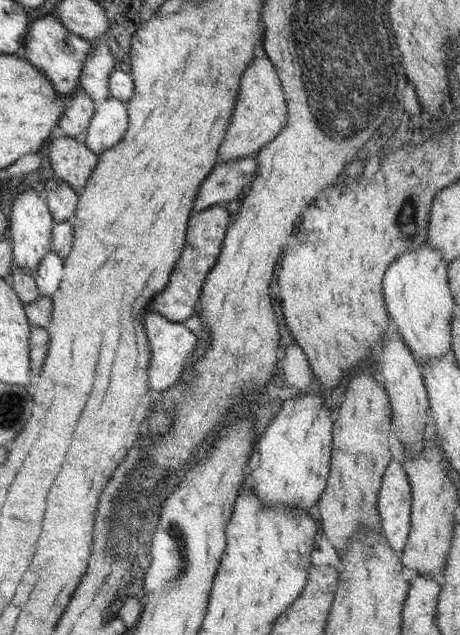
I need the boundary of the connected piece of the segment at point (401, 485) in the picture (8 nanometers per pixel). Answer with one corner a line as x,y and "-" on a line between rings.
392,459
383,474
377,511
386,542
395,551
402,551
406,547
411,529
411,504
412,489
407,471
401,463

